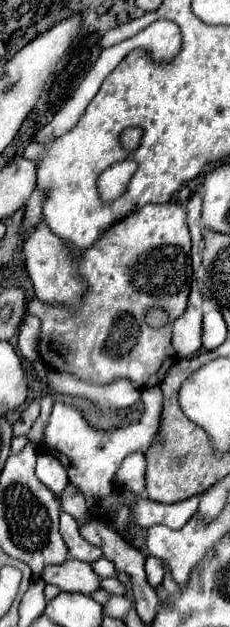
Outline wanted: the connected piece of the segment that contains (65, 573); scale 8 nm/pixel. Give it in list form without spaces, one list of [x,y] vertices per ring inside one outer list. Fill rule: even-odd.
[[[67,560],[59,566],[43,568],[41,578],[47,584],[59,586],[63,592],[91,594],[99,588],[99,576],[93,572],[91,564],[79,560]]]

